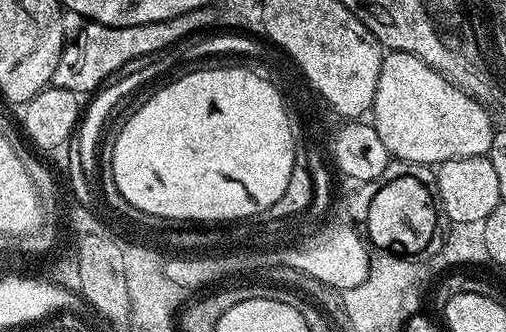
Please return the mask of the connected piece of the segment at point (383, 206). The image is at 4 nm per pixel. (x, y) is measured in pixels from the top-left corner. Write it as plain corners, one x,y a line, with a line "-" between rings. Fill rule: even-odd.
403,176
385,181
376,188
368,219
365,222
367,237
375,237
381,245
399,249
421,249
431,235
431,229
439,229
439,209
431,209
434,192
412,176

